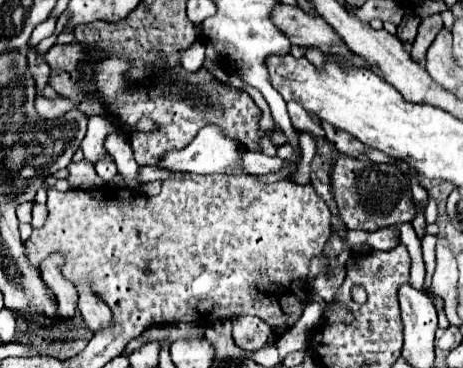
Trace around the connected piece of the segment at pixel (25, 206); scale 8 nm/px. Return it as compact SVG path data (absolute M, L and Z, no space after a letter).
M35 201L21 203L17 206L16 212L20 223L31 223L32 220L32 208Z

